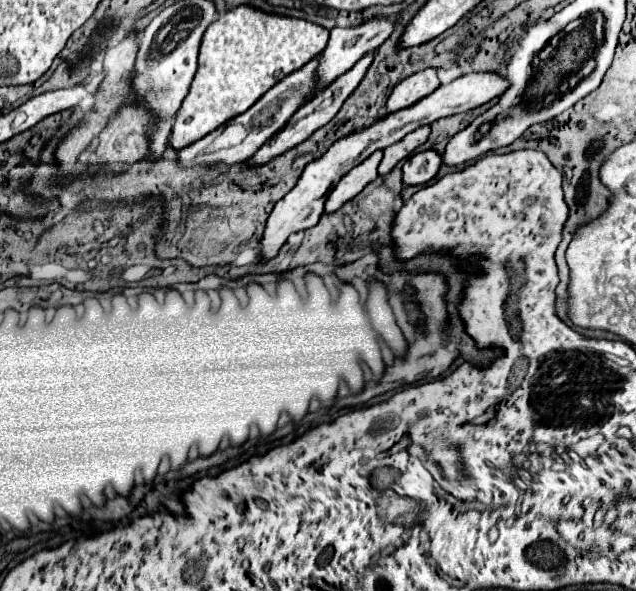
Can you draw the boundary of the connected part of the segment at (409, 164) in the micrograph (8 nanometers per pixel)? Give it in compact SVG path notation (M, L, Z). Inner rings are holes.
M435 151L413 153L403 165L403 185L425 185L441 167L441 157Z

